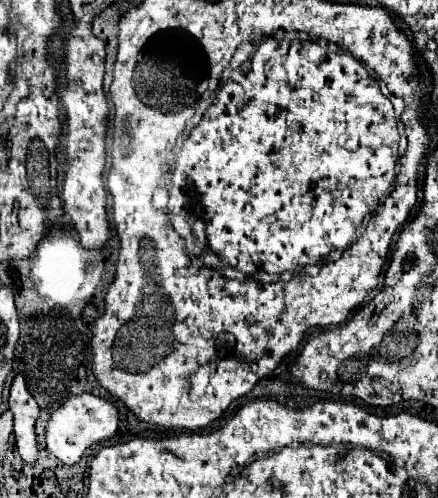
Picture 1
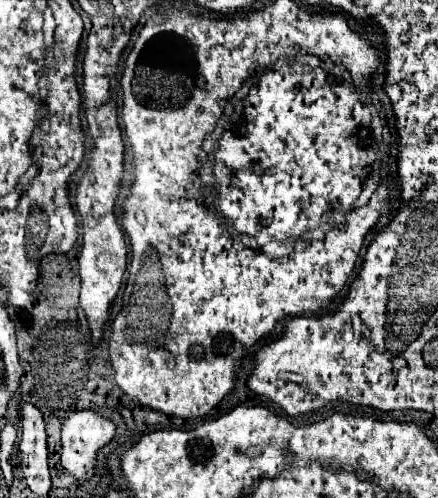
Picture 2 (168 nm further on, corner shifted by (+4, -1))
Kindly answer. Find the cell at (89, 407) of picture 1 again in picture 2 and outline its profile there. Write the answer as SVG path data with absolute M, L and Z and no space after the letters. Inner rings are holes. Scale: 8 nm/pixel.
M77 410L73 414L69 414L63 422L61 428L61 450L59 450L59 460L61 466L71 472L73 476L77 476L79 480L87 480L89 476L93 476L93 464L95 464L95 454L101 446L105 446L111 438L115 436L115 424L101 416L95 410Z

